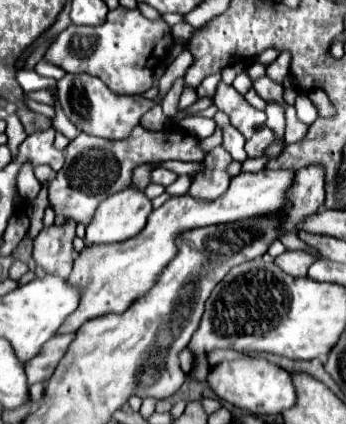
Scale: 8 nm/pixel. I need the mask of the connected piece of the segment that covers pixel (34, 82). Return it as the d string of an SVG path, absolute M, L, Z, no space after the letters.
M19 69L17 71L17 83L21 85L23 91L31 93L31 91L39 91L39 89L47 89L55 83L55 79L49 79L49 77L41 77L37 75L35 71L25 71L25 69Z

